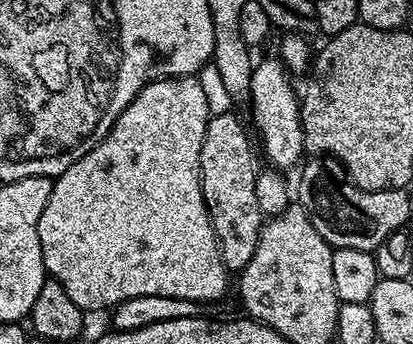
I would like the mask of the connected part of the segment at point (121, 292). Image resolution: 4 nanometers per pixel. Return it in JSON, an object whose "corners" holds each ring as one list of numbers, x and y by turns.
{"corners":[[199,77,157,78,145,82,138,96,134,96,132,103,120,113,118,120,112,123,107,136,90,152,86,152,86,156,70,164,66,172,62,172,54,179,50,200,46,200,46,208,42,208,42,216,38,220,38,240,42,244,42,260,47,277,58,280,58,284,66,288,66,296,74,300,78,309,85,312,104,309,107,311,119,302,125,302,134,296,174,296,178,300,190,300,201,304,207,304,223,296,224,289,228,286,230,271,224,265,224,257,220,255,220,242,212,227,200,183,202,140,206,136,209,117,206,92,202,92]]}

